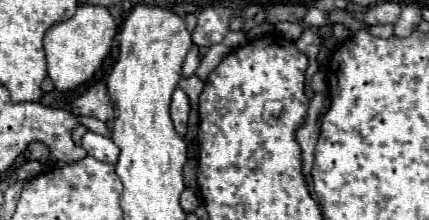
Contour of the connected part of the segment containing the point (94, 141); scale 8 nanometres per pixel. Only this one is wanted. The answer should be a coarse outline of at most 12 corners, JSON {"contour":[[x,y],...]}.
{"contour":[[83,137],[83,147],[103,163],[117,163],[119,147],[111,139]]}

